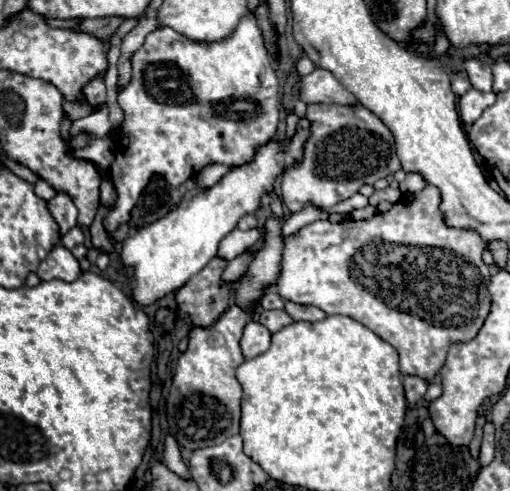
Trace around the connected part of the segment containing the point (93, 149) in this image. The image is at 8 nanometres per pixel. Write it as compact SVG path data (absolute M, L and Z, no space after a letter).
M96 137L96 139L92 139L90 141L90 145L88 147L84 147L84 149L80 149L80 151L72 151L72 157L74 159L88 159L88 161L94 161L94 163L98 163L100 167L104 167L104 169L108 169L110 167L110 163L112 163L112 159L114 159L114 155L112 155L112 139L110 137Z

